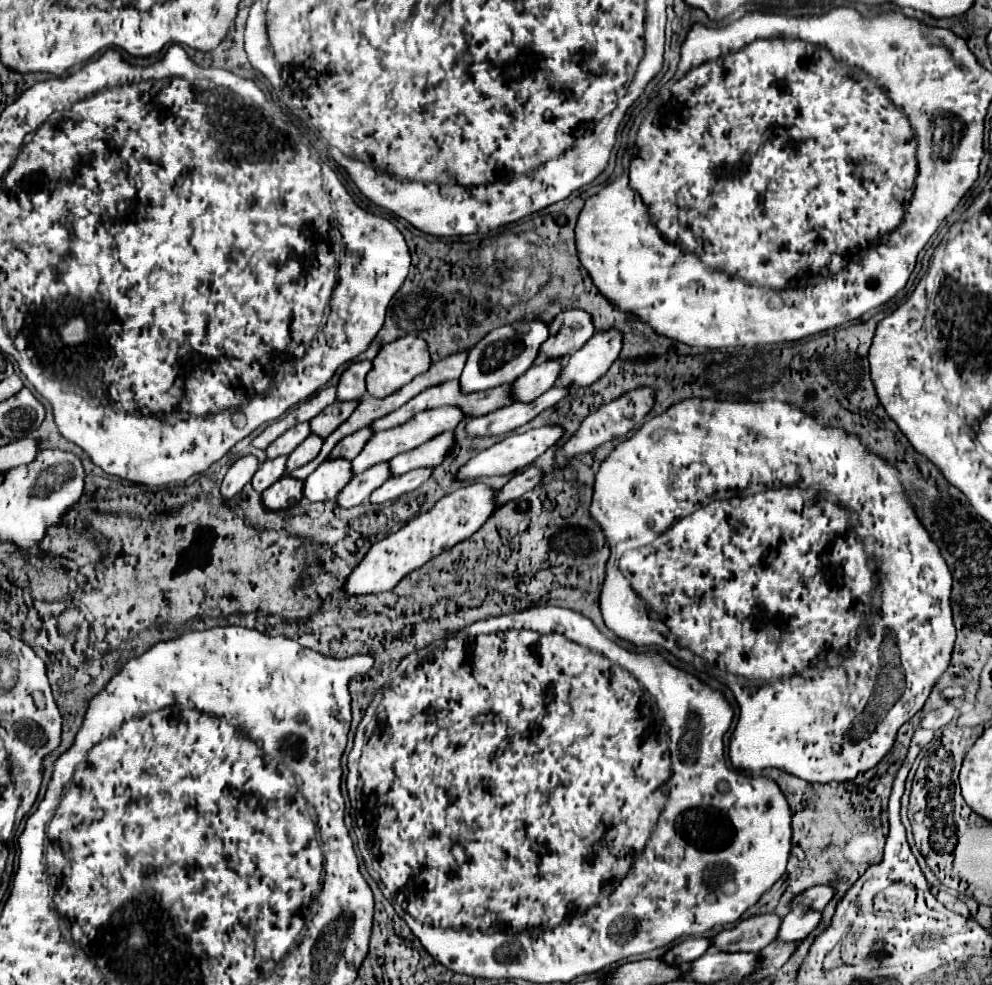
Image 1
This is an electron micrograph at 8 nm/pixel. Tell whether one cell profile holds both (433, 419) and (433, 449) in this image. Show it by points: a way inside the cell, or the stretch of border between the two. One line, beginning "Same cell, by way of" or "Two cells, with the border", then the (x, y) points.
Two cells, with the border (388, 463), (392, 458), (418, 448), (418, 446), (428, 442), (428, 440), (432, 440), (438, 434), (453, 431)

